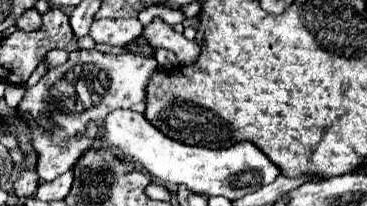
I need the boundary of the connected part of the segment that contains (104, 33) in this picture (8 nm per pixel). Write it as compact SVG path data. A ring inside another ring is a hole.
M118 18L118 20L94 20L90 36L94 42L104 42L112 46L126 46L142 32L138 18Z

